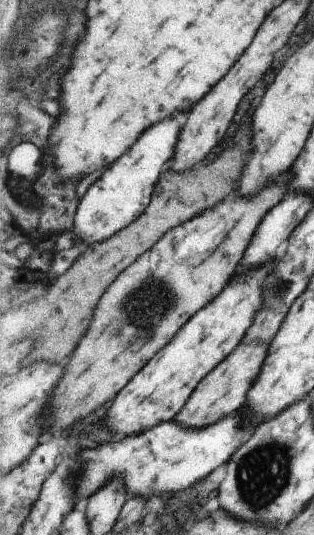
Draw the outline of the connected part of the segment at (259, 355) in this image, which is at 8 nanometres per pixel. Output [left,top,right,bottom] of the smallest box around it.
[174,342,269,430]

